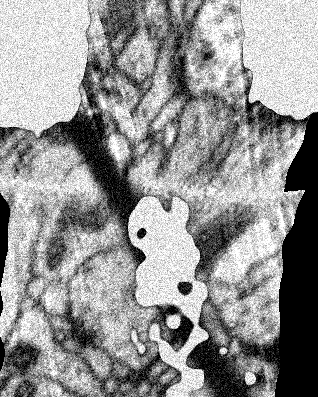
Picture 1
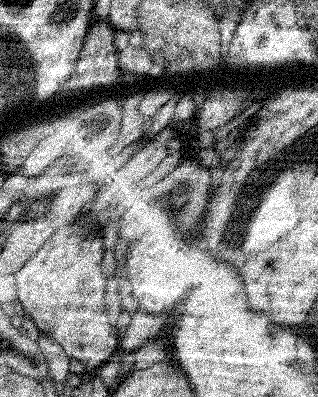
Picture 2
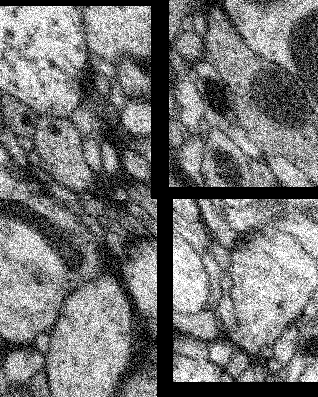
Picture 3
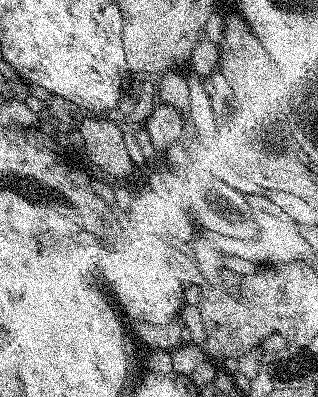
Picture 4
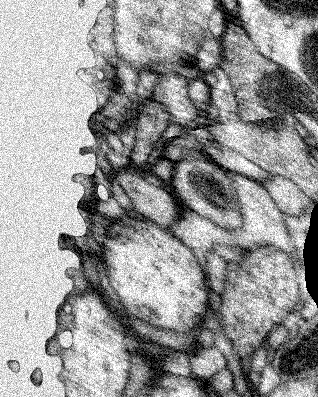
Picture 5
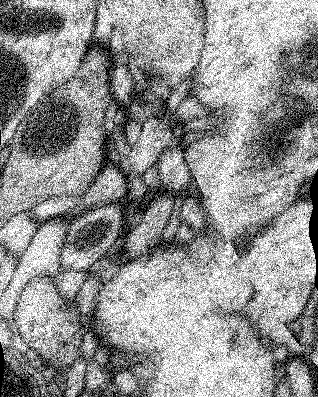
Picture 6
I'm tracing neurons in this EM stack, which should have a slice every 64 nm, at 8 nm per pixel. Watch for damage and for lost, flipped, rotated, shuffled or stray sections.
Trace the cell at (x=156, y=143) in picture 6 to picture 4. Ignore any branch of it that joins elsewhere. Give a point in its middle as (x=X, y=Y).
(x=174, y=90)

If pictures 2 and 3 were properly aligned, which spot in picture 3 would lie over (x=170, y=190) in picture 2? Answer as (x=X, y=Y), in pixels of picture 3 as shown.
(x=133, y=230)

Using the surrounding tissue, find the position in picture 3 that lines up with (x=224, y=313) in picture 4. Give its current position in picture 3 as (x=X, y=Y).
(x=260, y=301)

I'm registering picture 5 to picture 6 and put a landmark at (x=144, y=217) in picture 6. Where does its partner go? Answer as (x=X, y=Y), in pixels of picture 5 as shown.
(x=155, y=182)

